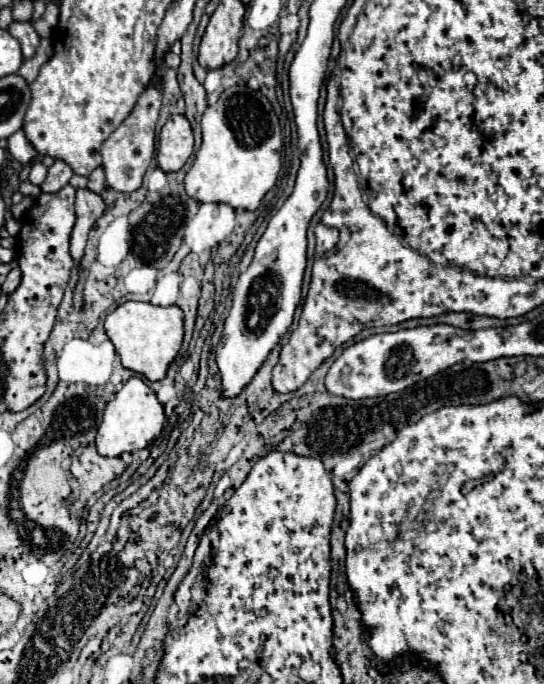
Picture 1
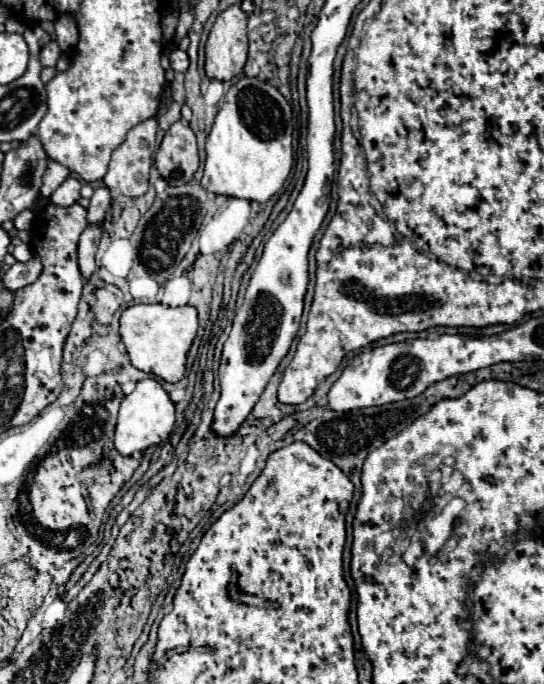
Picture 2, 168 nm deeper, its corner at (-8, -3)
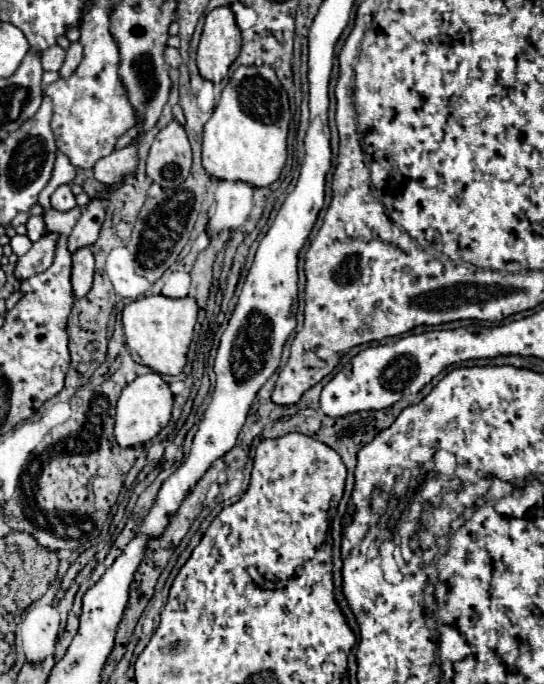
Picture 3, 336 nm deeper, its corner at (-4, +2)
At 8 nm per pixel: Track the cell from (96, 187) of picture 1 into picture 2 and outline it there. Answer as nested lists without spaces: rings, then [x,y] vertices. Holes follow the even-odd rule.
[[[98,187],[90,199],[90,207],[88,207],[88,223],[100,223],[104,219],[106,209],[110,207],[110,189],[108,187]]]

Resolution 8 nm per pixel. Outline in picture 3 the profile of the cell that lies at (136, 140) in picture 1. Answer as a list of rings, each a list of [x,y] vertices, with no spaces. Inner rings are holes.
[[[128,144],[122,150],[112,152],[106,158],[100,158],[94,166],[94,176],[102,184],[112,184],[116,178],[124,178],[136,170],[138,156],[136,156],[136,144]]]

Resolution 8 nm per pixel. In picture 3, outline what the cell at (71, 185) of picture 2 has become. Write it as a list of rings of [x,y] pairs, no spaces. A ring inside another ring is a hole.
[[[64,184],[60,188],[56,188],[56,192],[52,194],[52,208],[54,210],[60,210],[60,212],[68,212],[76,206],[76,200],[74,200],[74,194],[70,192],[70,186]]]

